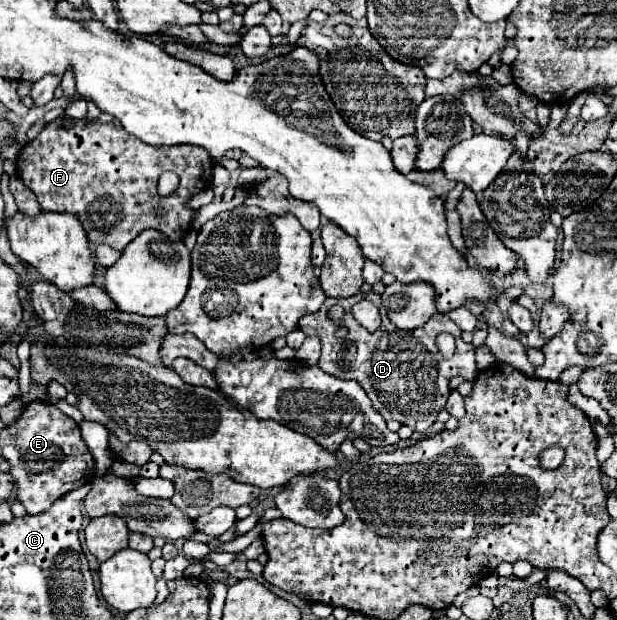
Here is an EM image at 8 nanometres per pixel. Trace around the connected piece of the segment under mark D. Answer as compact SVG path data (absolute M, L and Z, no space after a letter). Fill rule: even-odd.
M359 292L349 298L333 298L335 304L345 308L345 326L347 326L347 336L337 338L335 336L335 324L327 318L327 308L329 304L325 302L319 312L307 314L301 318L299 330L303 330L307 336L315 334L321 338L321 358L319 358L319 368L341 378L353 378L357 380L367 396L373 400L373 406L385 420L397 420L411 430L423 432L427 430L435 420L437 414L445 408L447 396L449 396L449 382L453 376L463 376L465 380L475 380L475 348L461 338L461 328L449 320L447 316L433 316L427 324L423 324L417 330L399 330L397 326L391 324L389 316L385 314L385 308L381 306L381 294L377 292ZM363 296L373 300L373 304L381 312L381 326L377 328L375 334L369 334L351 314L351 308L355 302L359 302ZM439 332L449 332L453 334L457 342L455 356L451 360L441 358L435 346L435 336Z

